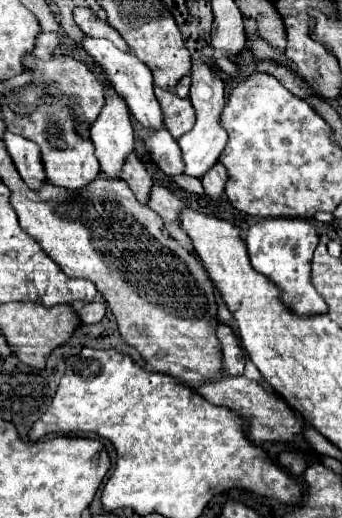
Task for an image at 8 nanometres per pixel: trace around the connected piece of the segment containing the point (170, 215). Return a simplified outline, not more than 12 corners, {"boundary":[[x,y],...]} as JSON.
{"boundary":[[155,183],[147,205],[163,219],[165,229],[195,255],[179,227],[185,207],[169,189]]}

